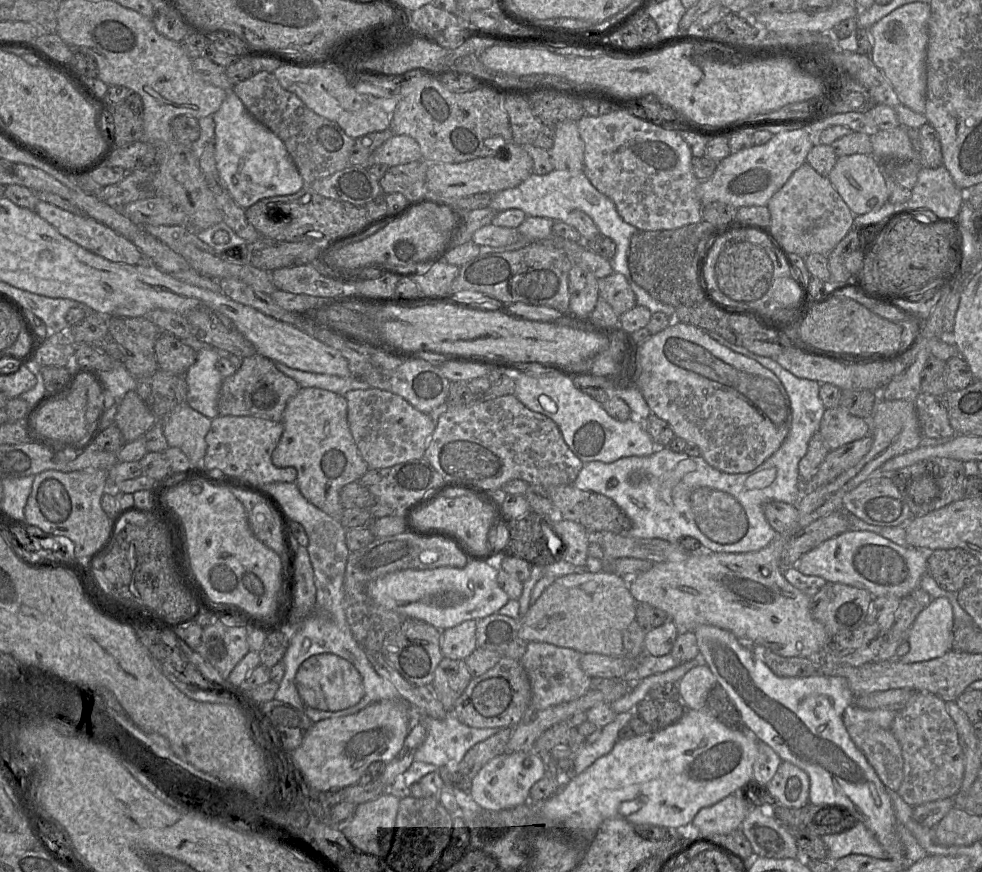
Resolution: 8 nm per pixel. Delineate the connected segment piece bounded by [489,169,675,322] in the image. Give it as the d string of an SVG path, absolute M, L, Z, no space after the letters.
M554 169L545 175L533 173L518 186L493 194L489 207L497 213L508 209L520 209L527 216L545 217L563 222L565 222L569 213L573 210L585 212L593 219L600 234L611 238L615 242L616 253L610 260L611 266L614 272L623 274L627 279L635 294L636 304L647 307L651 313L664 312L671 318L671 322L674 321L675 308L653 298L632 279L627 256L631 237L638 229L622 219L614 202L599 192L584 173L571 176L568 172L558 169Z

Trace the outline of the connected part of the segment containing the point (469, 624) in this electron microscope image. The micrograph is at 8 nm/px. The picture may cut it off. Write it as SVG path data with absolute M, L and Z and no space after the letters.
M466 620L441 631L441 652L444 657L465 660L476 648L476 620Z

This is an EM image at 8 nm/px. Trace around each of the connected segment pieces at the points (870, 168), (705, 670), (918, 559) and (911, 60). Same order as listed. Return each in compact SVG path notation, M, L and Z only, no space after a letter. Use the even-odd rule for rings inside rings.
M872 154L837 157L828 178L854 216L879 210L888 202L889 190L879 169L879 161Z
M706 664L690 669L678 682L681 702L687 709L700 710L706 707L710 691L716 685L716 679Z
M846 531L803 554L794 567L804 575L819 576L826 582L864 589L872 598L895 596L899 599L920 587L932 551L902 547L869 531Z
M913 2L895 9L869 28L873 41L873 63L888 80L900 101L919 114L925 114L926 110L926 55L930 15L928 3Z

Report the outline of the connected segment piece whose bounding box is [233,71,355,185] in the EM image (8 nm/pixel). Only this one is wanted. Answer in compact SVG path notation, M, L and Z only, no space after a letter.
M258 72L234 85L233 92L254 118L282 140L305 185L351 165L349 159L355 139L348 136L336 122L316 114L297 95L285 90L274 73Z

